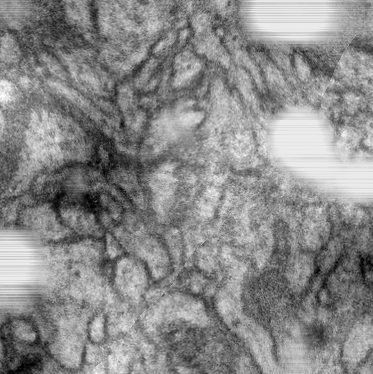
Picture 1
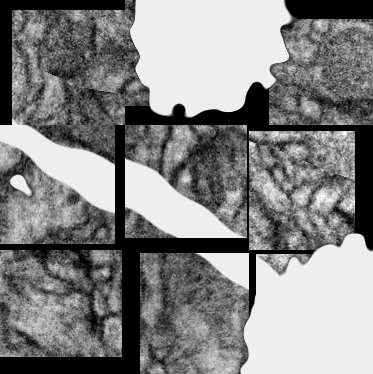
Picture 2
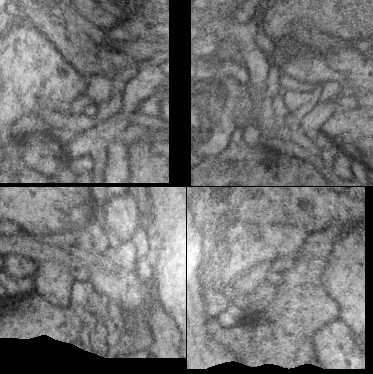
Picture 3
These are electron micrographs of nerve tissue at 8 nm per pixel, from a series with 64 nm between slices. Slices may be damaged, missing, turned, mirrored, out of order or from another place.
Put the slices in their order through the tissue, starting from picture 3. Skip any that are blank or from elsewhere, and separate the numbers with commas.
3, 2, 1

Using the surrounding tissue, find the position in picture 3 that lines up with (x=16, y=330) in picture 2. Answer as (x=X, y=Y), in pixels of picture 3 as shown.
(x=6, y=217)

